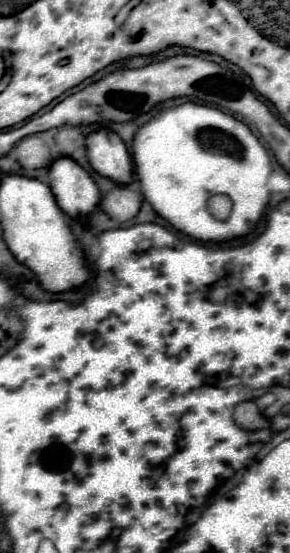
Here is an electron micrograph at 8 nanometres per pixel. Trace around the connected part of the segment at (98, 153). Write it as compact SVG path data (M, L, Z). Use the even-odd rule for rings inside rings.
M100 129L86 137L86 147L88 147L86 149L88 163L96 173L120 185L132 183L134 177L132 157L126 151L124 141L116 133Z

